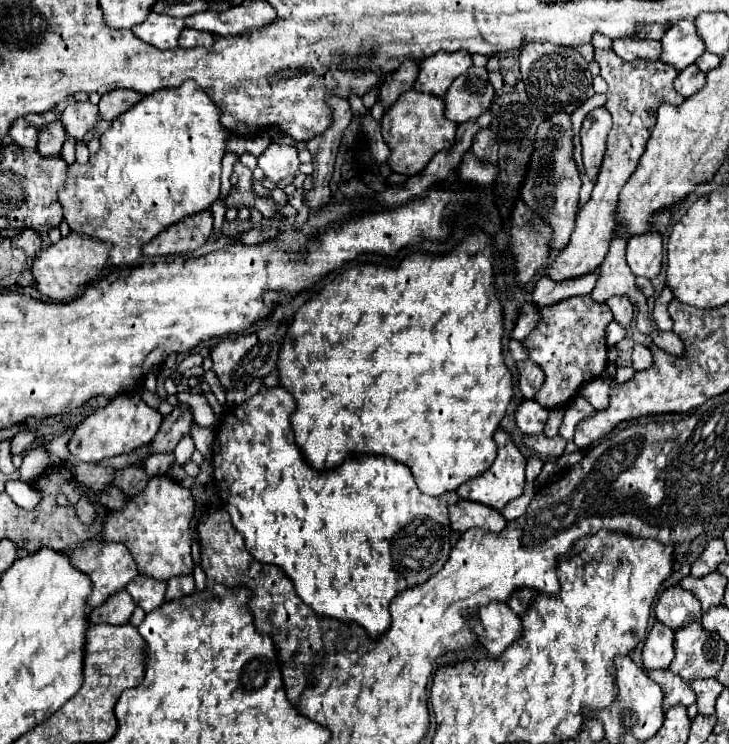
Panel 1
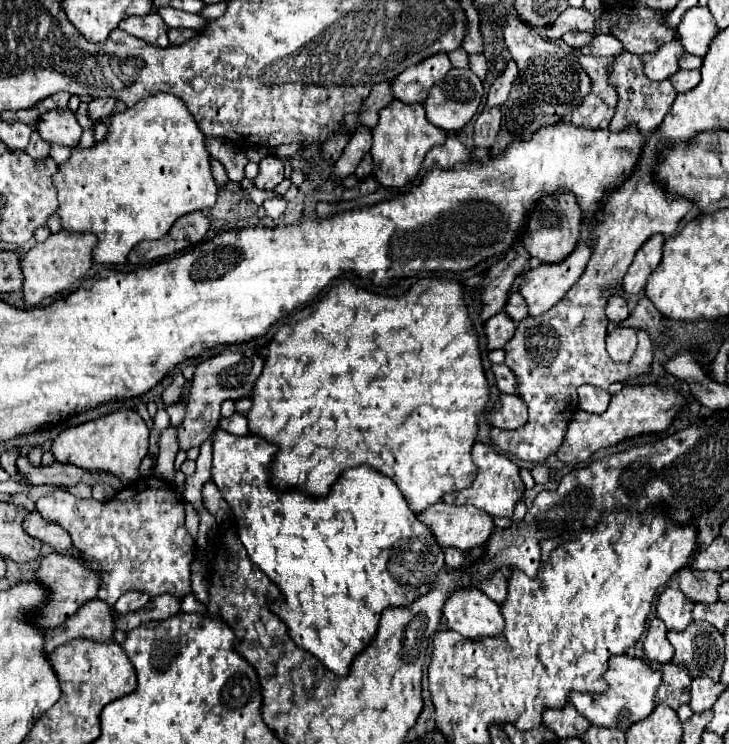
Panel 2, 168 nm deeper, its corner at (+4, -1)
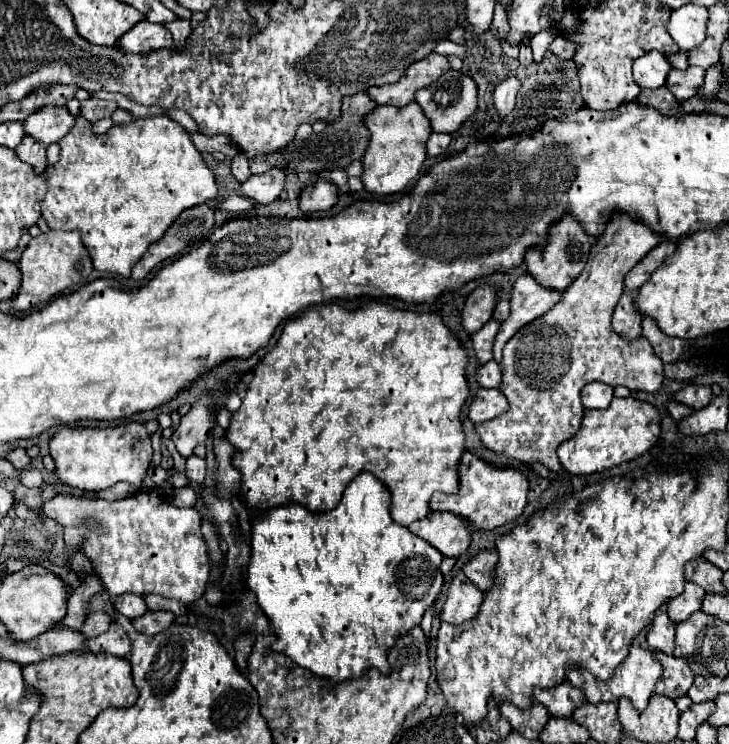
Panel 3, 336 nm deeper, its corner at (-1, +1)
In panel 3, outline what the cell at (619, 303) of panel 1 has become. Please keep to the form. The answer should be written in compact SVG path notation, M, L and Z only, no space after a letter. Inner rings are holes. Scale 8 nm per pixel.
M622 294L618 304L616 304L614 316L612 316L614 332L622 334L626 340L636 338L636 336L640 336L640 320L642 320L642 316L634 306L632 296L630 294Z

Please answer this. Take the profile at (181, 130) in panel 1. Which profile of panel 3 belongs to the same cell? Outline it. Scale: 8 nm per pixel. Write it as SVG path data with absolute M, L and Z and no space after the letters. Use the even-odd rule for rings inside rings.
M166 114L114 124L102 140L86 128L86 118L78 116L74 130L58 144L62 148L60 160L46 168L48 192L42 202L42 216L54 230L82 232L84 246L88 248L96 270L130 276L132 264L146 252L146 246L162 238L180 212L218 196L214 174L206 166L190 134Z

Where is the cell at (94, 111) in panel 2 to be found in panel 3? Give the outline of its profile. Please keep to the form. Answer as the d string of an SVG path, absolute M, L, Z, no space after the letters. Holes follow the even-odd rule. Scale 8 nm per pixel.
M88 98L82 102L82 116L88 122L98 122L102 118L110 118L112 112L116 110L116 102L106 102L106 100L96 100L96 98Z

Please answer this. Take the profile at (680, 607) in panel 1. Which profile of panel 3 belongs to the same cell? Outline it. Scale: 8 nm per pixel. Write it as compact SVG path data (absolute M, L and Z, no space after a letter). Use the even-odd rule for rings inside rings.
M686 582L684 592L668 600L668 616L670 616L670 620L672 622L684 622L686 618L690 618L690 614L698 612L700 606L702 606L704 594L706 592L698 584Z

